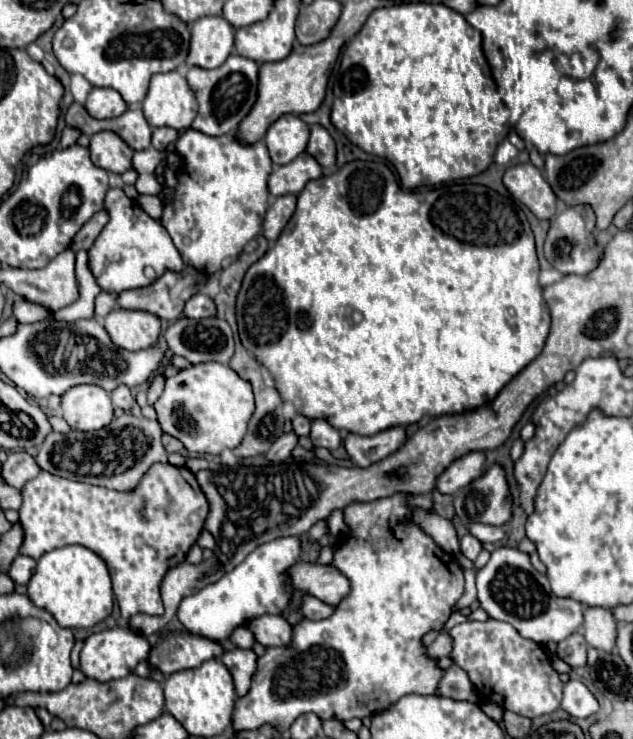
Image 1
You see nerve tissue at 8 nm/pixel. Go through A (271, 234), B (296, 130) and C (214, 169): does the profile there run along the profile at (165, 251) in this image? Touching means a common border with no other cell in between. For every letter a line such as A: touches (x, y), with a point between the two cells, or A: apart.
A: apart
B: apart
C: touches (172, 241)

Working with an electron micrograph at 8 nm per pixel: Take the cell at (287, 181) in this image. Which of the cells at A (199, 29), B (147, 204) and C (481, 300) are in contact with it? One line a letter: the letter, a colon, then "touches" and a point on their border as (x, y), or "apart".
A: apart
B: apart
C: touches (307, 182)

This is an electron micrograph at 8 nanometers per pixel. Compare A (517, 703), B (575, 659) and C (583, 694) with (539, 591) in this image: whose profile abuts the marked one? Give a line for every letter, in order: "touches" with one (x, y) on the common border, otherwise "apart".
A: touches (517, 630)
B: touches (568, 636)
C: apart

